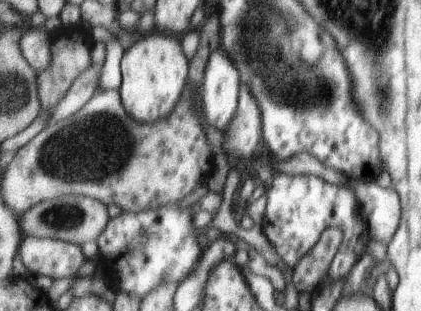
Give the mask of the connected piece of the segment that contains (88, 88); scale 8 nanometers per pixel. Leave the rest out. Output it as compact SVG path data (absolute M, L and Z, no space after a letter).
M97 41L96 45L93 45L92 53L95 57L95 64L92 64L79 77L79 80L76 80L71 92L64 97L64 101L61 101L60 105L54 107L49 125L77 114L92 99L95 92L98 91L98 81L100 81L102 67L104 67L104 61L106 61L106 43Z

